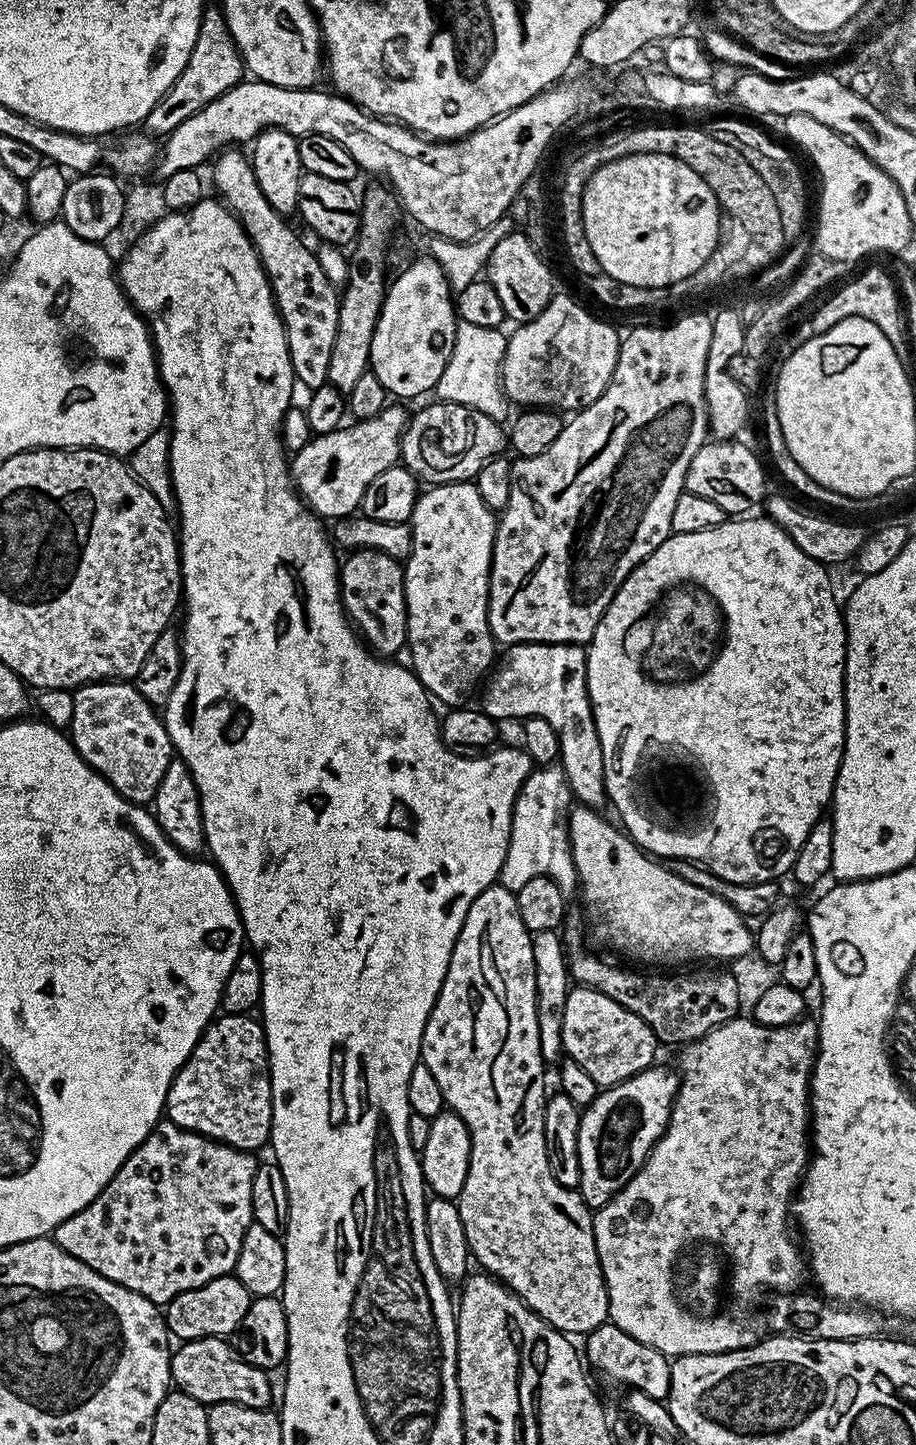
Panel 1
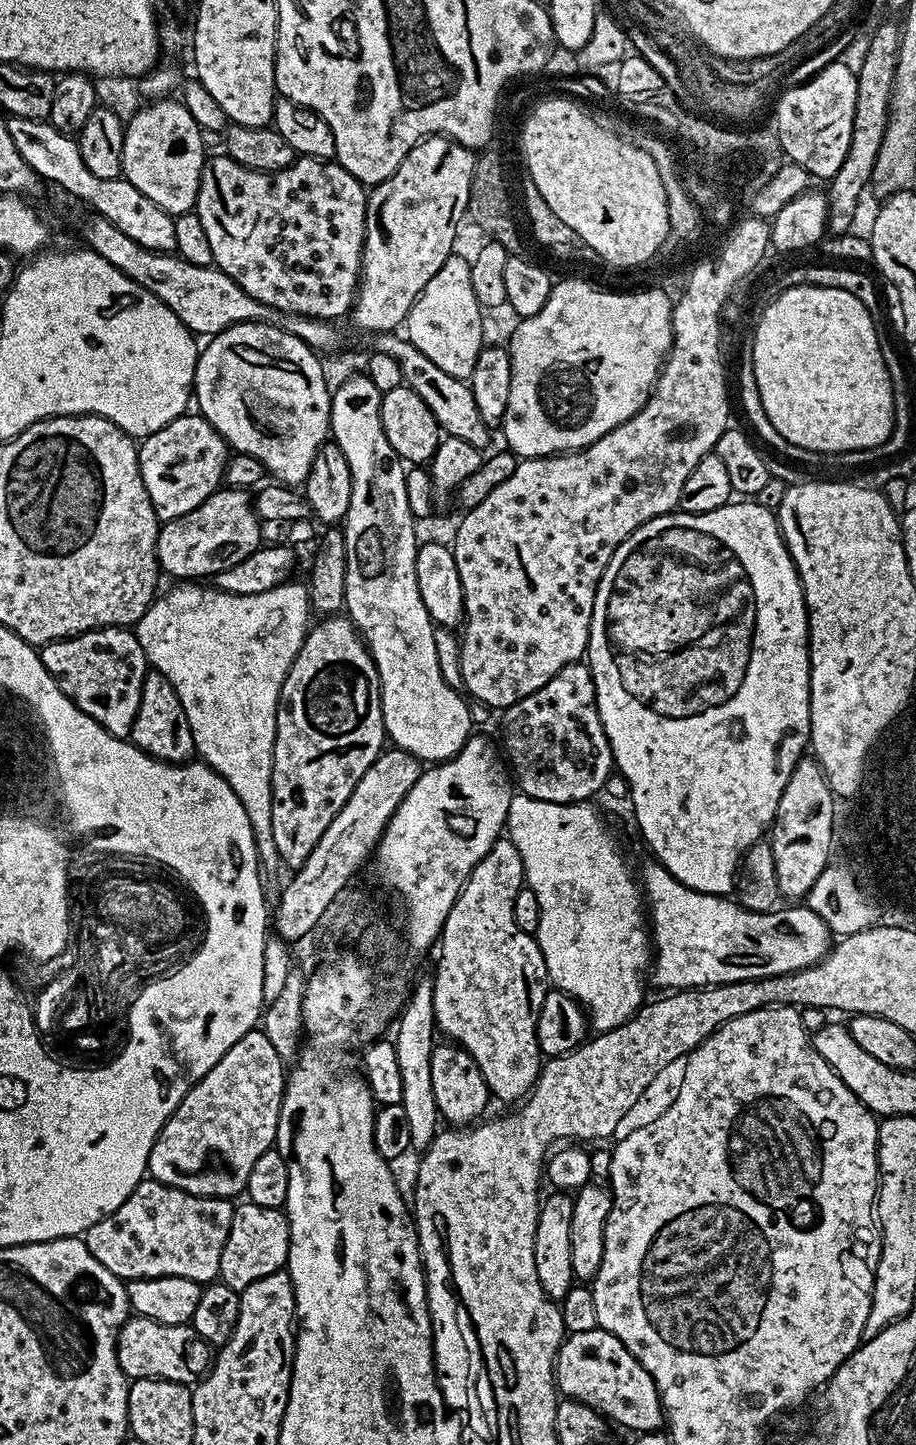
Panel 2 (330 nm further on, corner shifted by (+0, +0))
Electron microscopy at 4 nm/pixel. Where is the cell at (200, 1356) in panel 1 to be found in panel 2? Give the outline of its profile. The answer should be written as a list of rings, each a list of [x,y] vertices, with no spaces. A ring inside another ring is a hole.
[[[135,1314],[129,1315],[116,1335],[116,1353],[129,1381],[169,1380],[189,1386],[208,1375],[214,1360],[213,1349],[188,1324],[163,1324]]]

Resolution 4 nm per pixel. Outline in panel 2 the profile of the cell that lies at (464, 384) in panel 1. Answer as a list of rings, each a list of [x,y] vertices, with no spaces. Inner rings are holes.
[[[453,254],[446,258],[446,262],[442,262],[438,274],[434,274],[434,278],[430,278],[430,282],[426,282],[426,290],[422,290],[422,294],[418,294],[406,321],[406,329],[408,328],[406,338],[415,348],[422,350],[422,354],[426,354],[426,358],[430,358],[430,362],[434,362],[434,366],[446,370],[446,374],[450,374],[454,378],[467,381],[468,376],[474,370],[474,362],[478,362],[480,349],[486,344],[483,315],[485,316],[485,313],[481,309],[478,298],[474,298],[474,286],[470,283],[469,257]]]

